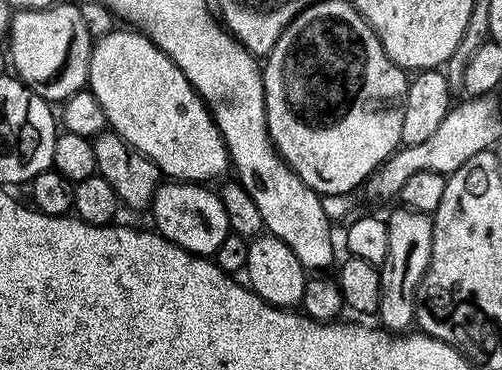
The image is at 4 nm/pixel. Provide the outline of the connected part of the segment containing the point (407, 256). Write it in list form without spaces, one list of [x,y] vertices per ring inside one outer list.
[[[398,206],[391,216],[385,217],[385,221],[388,226],[388,258],[380,269],[382,289],[376,316],[377,319],[382,319],[380,324],[383,329],[395,334],[402,334],[415,323],[416,294],[432,258],[434,221],[431,213],[417,212],[405,206]]]

